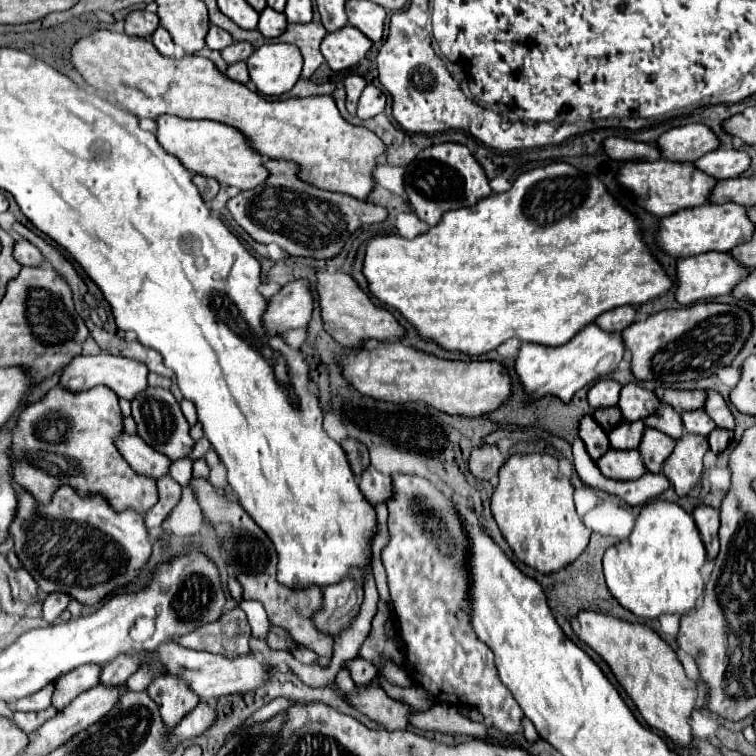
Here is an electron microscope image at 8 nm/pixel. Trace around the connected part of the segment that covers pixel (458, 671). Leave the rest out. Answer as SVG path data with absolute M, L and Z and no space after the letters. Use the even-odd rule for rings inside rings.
M395 475L393 485L395 497L387 503L389 543L381 551L381 561L387 569L391 603L401 627L401 639L405 643L405 657L413 673L413 681L427 689L439 703L477 707L485 717L491 717L497 729L507 735L521 731L523 711L511 691L497 677L493 651L475 635L467 621L459 621L455 615L457 609L465 607L467 595L467 575L463 567L463 553L467 553L467 543L463 543L463 527L459 525L455 503L445 497L433 483L417 475Z

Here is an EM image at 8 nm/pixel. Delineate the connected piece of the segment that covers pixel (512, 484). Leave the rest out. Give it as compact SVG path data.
M547 453L513 455L503 463L499 469L499 485L491 497L491 511L515 555L543 573L563 569L589 543L591 529L575 513L573 485L569 477L559 477L557 457Z

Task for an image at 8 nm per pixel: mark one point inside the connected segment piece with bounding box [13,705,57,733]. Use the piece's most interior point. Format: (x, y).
(29, 722)

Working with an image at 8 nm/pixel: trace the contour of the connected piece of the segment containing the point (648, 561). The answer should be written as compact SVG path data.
M653 501L641 509L631 535L607 549L603 571L607 587L625 609L637 617L653 619L661 613L683 615L697 605L705 587L701 575L705 561L705 545L693 515L677 503Z

